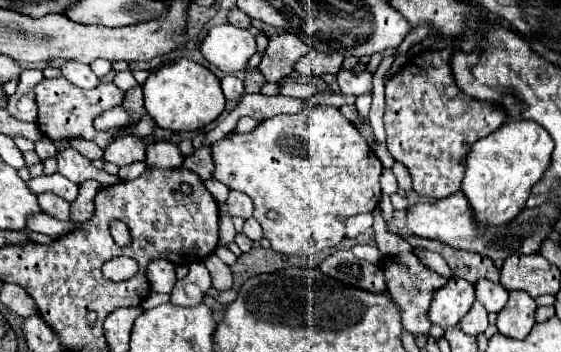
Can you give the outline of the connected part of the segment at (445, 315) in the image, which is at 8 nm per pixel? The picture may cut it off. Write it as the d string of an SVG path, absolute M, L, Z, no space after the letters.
M459 277L449 279L443 289L439 289L431 301L429 321L441 325L443 329L453 327L475 303L475 285Z

